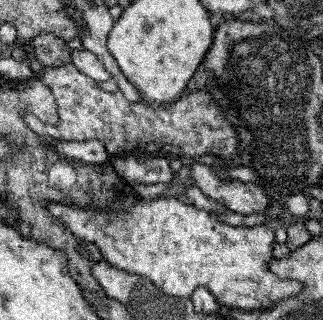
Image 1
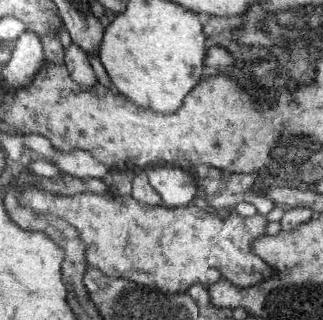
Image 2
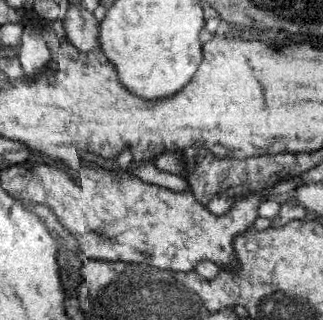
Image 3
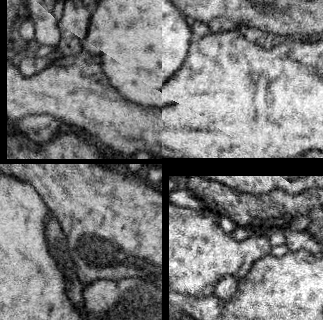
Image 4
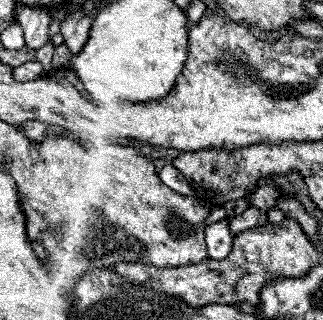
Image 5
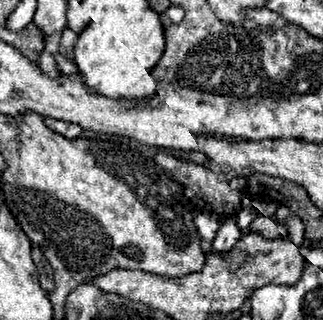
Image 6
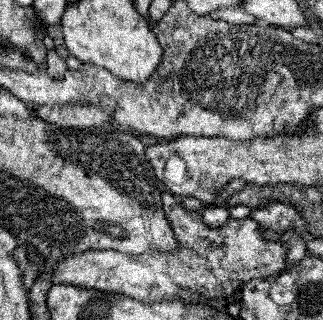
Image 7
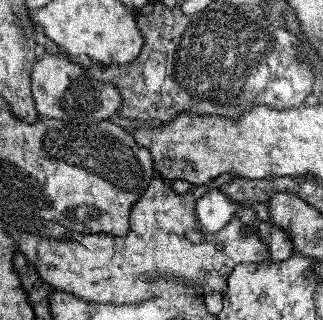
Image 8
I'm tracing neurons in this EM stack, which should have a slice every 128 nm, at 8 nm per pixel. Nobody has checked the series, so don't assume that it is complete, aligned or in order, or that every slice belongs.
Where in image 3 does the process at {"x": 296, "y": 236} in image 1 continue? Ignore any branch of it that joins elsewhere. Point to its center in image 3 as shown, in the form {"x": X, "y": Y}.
{"x": 290, "y": 212}

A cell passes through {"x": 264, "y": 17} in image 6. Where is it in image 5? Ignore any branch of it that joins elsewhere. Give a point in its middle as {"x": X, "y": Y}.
{"x": 310, "y": 29}

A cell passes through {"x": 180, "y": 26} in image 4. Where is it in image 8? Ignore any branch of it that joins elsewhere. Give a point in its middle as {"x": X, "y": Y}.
{"x": 87, "y": 19}

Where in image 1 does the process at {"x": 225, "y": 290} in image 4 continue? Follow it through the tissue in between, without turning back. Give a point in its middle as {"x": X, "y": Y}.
{"x": 203, "y": 303}

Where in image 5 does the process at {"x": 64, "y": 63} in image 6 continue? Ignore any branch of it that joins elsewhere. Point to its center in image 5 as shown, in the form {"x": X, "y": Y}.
{"x": 44, "y": 55}

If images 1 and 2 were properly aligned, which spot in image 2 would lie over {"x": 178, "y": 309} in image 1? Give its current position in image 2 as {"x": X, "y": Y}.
{"x": 174, "y": 316}

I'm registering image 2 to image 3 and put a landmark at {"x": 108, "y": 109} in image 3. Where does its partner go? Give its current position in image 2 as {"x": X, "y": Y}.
{"x": 100, "y": 123}

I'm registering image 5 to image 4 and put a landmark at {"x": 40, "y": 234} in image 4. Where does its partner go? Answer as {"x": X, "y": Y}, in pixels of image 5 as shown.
{"x": 34, "y": 237}

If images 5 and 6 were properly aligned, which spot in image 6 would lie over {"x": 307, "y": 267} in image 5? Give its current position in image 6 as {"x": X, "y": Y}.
{"x": 307, "y": 281}

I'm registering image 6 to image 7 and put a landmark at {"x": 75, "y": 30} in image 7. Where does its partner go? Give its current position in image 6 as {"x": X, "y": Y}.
{"x": 79, "y": 40}

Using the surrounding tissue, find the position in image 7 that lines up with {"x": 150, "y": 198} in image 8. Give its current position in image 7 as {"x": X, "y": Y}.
{"x": 156, "y": 207}

